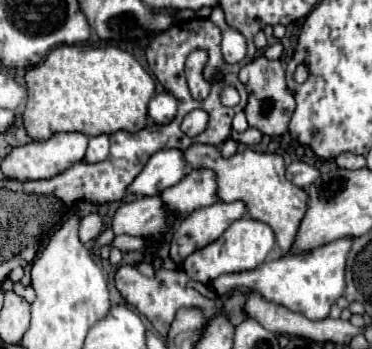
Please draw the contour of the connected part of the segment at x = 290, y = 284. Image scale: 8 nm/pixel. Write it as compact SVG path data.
M347 236L341 240L329 242L325 246L319 246L311 252L283 254L275 260L263 262L261 268L255 268L251 272L219 276L209 286L217 294L225 294L229 290L239 290L239 288L251 288L251 290L257 290L269 302L281 304L311 320L321 320L329 316L331 306L345 292L345 264L347 264L347 254L349 254L351 244L353 244L353 238Z

